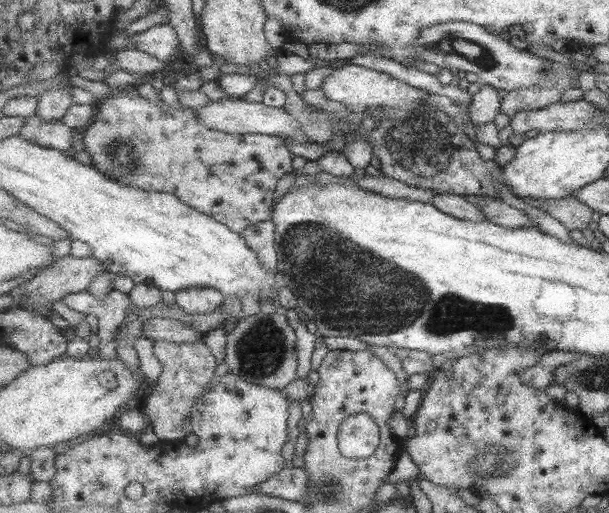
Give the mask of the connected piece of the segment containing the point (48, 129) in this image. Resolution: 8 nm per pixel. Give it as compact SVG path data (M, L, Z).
M37 116L25 121L26 127L19 134L25 140L36 142L44 147L63 150L63 152L73 148L76 130L62 121L45 122Z

